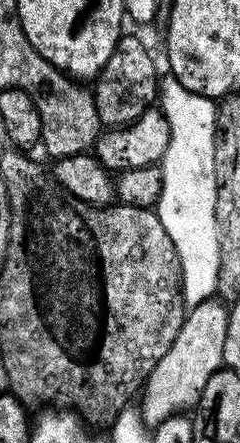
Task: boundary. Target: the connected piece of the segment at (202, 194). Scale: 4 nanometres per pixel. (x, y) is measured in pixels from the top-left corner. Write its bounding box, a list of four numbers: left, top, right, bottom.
[154,76,219,261]

